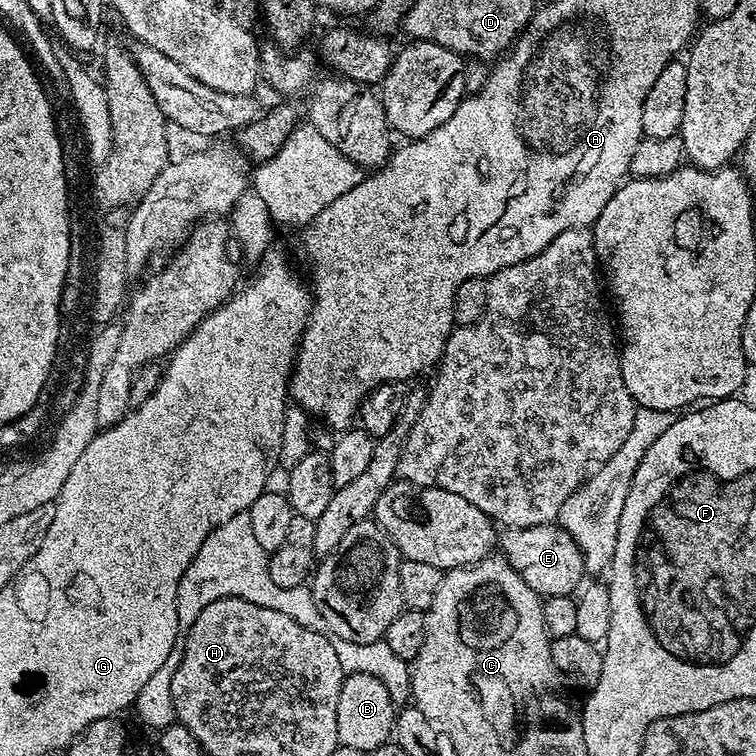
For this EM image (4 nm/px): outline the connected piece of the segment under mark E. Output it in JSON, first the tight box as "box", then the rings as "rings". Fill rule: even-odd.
{"box":[498,523,586,598],"rings":[[[557,523],[526,528],[503,529],[498,546],[505,559],[532,590],[542,598],[572,596],[586,576],[584,559],[577,543]]]}

